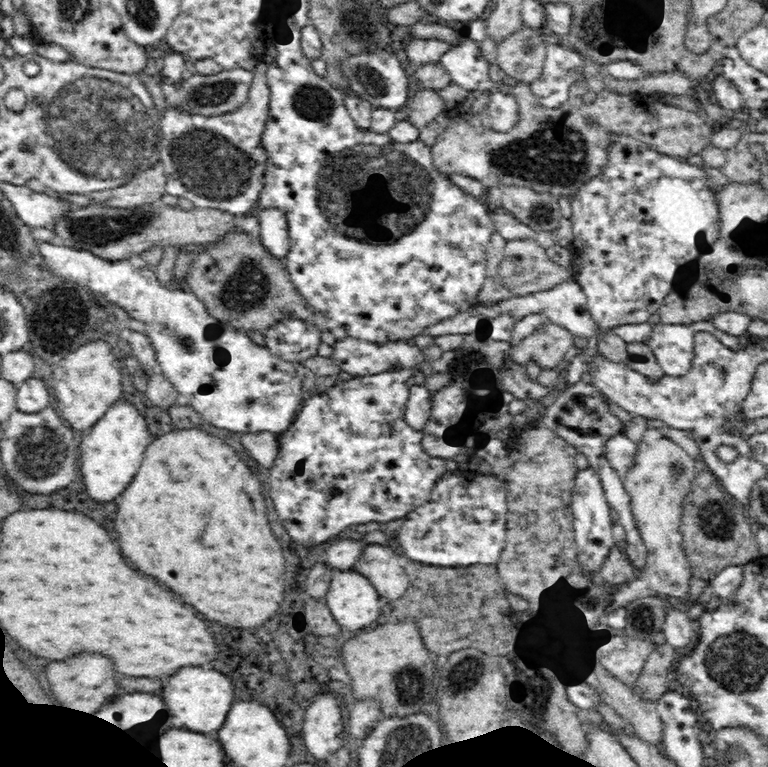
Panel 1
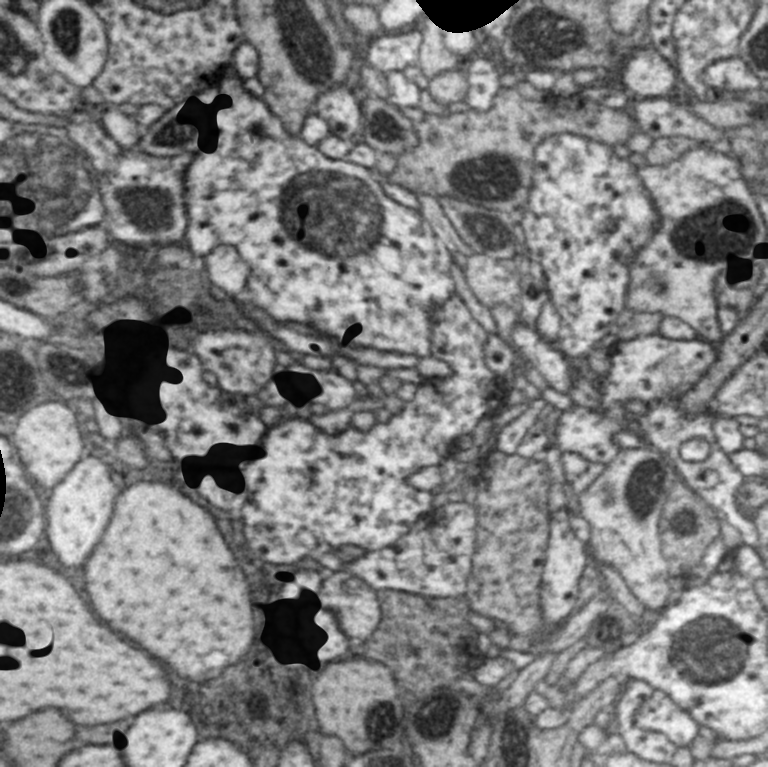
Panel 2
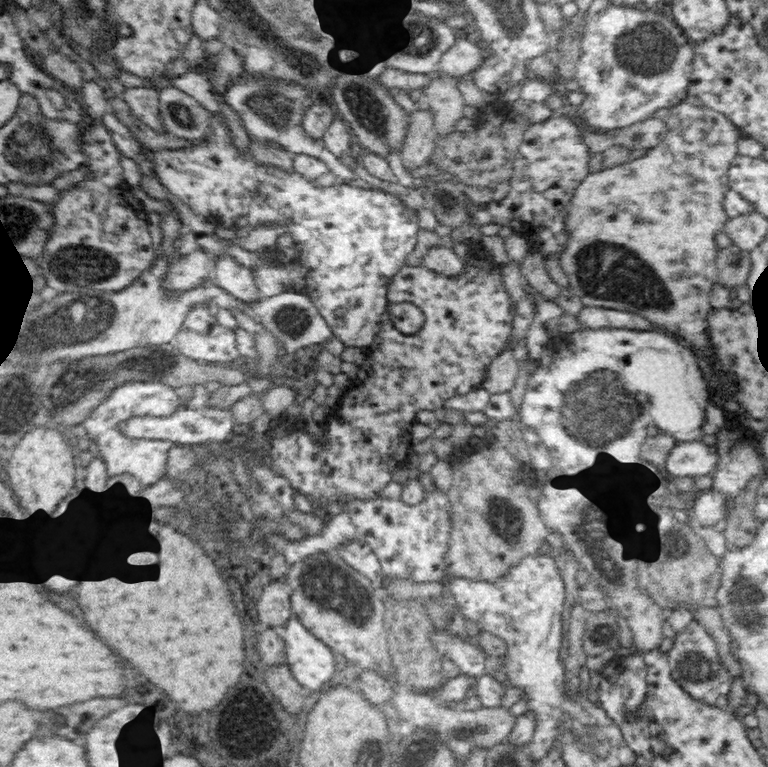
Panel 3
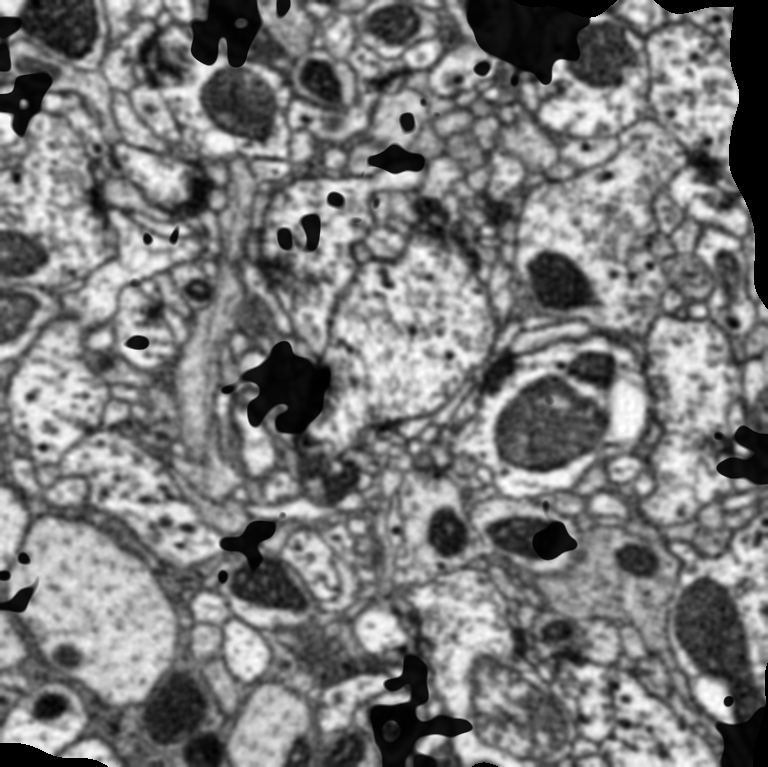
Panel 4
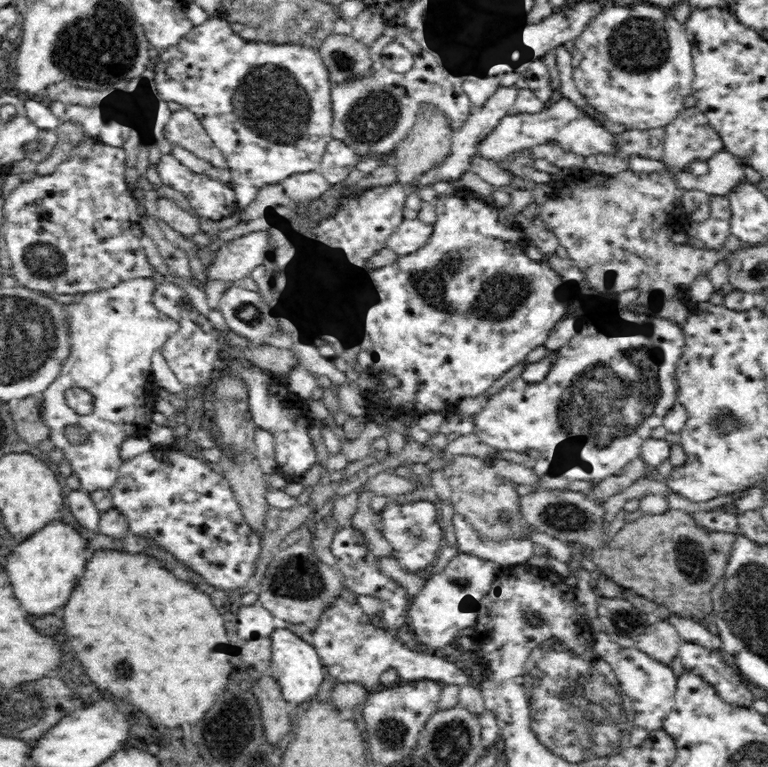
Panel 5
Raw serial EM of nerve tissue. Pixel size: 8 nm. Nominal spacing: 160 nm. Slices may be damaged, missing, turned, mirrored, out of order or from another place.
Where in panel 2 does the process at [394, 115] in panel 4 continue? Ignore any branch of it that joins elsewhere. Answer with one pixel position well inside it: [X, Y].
[433, 56]

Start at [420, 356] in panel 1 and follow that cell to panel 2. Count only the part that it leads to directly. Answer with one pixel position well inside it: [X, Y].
[333, 390]

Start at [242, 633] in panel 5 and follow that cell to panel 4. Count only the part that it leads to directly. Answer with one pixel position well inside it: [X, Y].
[209, 606]

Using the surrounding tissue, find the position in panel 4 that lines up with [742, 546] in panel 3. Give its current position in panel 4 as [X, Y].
[705, 559]

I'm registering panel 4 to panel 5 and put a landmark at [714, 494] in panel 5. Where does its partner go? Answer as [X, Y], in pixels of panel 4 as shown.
[672, 509]

